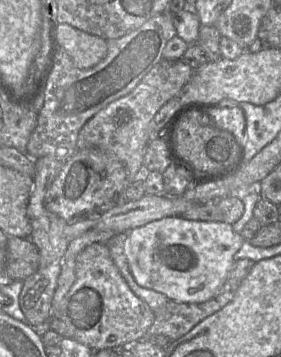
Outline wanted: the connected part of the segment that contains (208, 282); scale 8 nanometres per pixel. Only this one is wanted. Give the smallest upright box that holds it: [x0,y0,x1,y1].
[125,216,244,303]

